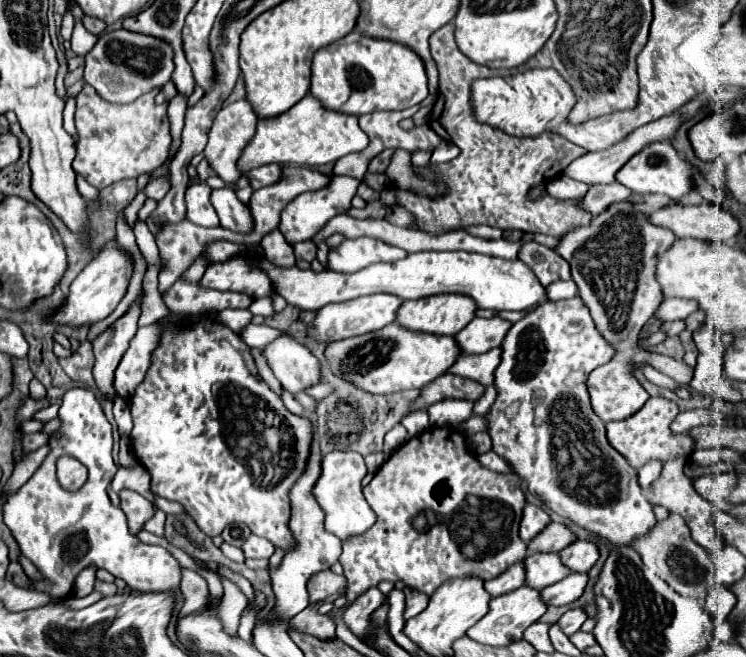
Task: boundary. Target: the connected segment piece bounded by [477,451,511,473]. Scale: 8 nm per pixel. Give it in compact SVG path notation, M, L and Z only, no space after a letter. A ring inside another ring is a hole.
M484 453L478 455L478 460L482 466L499 473L510 473L510 466L496 453Z

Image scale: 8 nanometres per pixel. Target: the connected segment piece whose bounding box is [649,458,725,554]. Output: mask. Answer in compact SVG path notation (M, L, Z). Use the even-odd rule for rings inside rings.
M677 458L677 460L669 460L667 464L663 464L663 474L661 478L651 486L651 504L661 504L665 506L669 512L677 512L685 518L687 526L691 528L691 536L697 544L701 544L709 554L721 554L725 548L725 542L717 536L717 528L713 528L713 504L709 500L705 500L691 484L691 478L685 476L683 472L685 460Z

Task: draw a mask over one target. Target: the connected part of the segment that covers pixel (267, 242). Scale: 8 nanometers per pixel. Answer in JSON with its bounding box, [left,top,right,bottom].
[261,228,295,268]

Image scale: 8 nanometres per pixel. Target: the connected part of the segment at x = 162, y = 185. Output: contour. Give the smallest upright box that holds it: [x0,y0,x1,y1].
[145,176,169,200]

